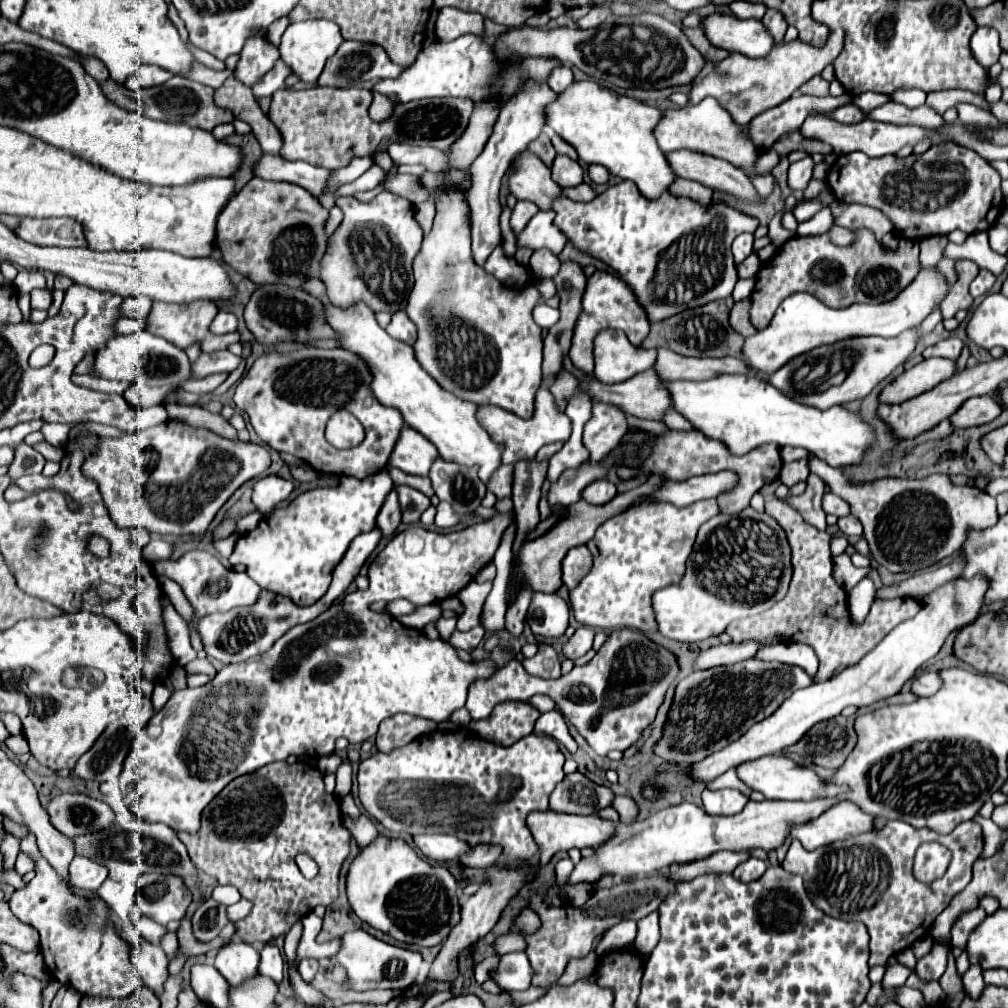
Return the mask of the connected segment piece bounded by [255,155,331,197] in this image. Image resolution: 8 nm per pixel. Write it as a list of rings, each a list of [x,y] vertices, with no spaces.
[[[263,155],[261,161],[255,165],[255,175],[273,179],[273,181],[287,181],[297,183],[299,187],[307,189],[311,195],[321,197],[329,189],[331,171],[323,167],[315,167],[303,161],[287,161],[281,157]]]

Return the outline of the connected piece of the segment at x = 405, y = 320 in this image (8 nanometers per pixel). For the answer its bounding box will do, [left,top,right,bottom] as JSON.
[387,311,417,345]

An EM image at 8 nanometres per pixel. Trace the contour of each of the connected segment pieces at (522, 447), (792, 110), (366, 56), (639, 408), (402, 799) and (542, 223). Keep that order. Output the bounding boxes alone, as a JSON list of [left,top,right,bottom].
[[479,387,569,463],[749,93,851,149],[319,41,407,87],[589,369,673,421],[359,727,565,865],[517,211,565,255]]

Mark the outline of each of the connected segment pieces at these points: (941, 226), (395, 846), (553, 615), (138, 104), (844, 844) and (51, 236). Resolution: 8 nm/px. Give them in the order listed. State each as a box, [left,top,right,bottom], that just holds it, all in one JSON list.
[[827,143,1003,239],[347,835,461,947],[527,593,569,637],[101,75,235,131],[781,821,983,965],[15,217,85,247]]

